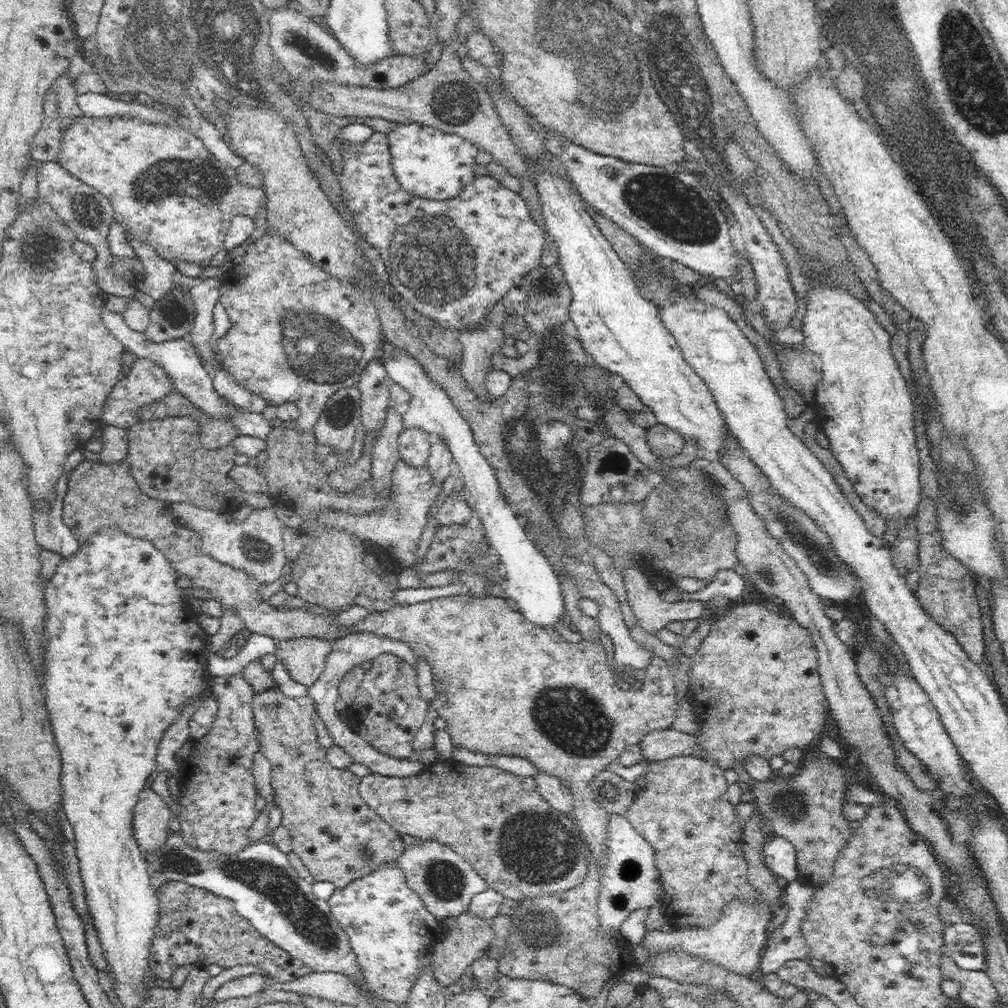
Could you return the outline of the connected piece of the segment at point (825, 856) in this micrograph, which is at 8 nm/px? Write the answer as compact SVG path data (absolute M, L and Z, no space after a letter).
M815 743L805 750L795 775L775 773L767 781L745 785L745 790L754 795L757 814L762 819L768 819L776 835L794 844L798 882L813 886L830 882L834 862L854 834L854 828L842 813L848 784L843 760L826 755L819 743Z

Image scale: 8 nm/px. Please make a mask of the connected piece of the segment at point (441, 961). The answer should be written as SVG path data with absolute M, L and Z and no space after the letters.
M470 911L463 912L456 917L452 930L433 946L432 973L438 979L438 983L442 986L449 986L467 972L467 967L482 951L490 946L490 940L494 936L492 924L494 924L493 917L478 917Z

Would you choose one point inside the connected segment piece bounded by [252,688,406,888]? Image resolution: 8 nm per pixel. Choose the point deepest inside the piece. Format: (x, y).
(336, 835)

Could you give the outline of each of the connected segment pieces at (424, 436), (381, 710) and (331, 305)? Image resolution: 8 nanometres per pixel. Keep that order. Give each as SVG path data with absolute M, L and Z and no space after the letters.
M420 427L403 429L398 442L400 458L414 467L426 465L433 439L430 433Z
M389 652L377 656L371 663L360 684L356 701L345 716L356 731L380 752L399 759L411 758L414 736L429 712L429 705L420 696L416 684L416 668Z
M266 230L256 242L252 241L245 249L241 263L230 268L221 279L219 302L224 306L232 326L217 339L214 347L217 349L216 358L236 382L261 396L266 404L278 406L294 401L300 414L296 427L300 431L312 432L327 400L338 389L356 384L370 360L380 355L385 339L372 300L373 292L364 285L342 283L336 275L318 266L306 252L299 251L280 233L270 230Z

